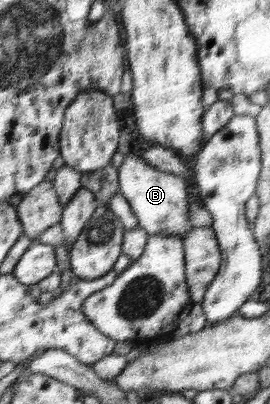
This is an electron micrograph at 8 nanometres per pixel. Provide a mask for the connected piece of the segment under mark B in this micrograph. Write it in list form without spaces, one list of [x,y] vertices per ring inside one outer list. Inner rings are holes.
[[[129,153],[124,156],[122,166],[118,168],[118,192],[132,205],[134,216],[138,218],[138,227],[146,230],[149,236],[184,237],[194,227],[188,219],[189,196],[182,175],[166,174],[160,169],[150,167],[142,156]]]

